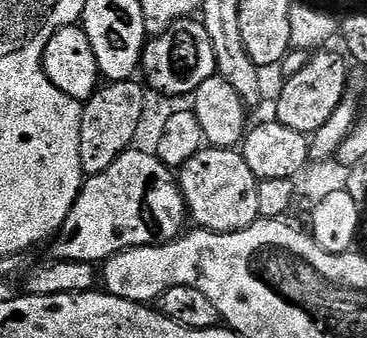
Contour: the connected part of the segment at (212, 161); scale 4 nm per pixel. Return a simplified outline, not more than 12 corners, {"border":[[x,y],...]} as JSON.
{"border":[[202,147],[179,169],[188,216],[220,235],[261,217],[237,149]]}

